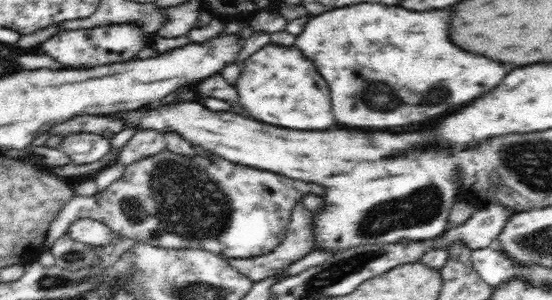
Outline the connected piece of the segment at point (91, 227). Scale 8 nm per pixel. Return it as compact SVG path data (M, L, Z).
M87 218L74 222L66 234L77 242L84 242L95 248L103 248L115 240L123 238L120 234L113 232L106 224Z

